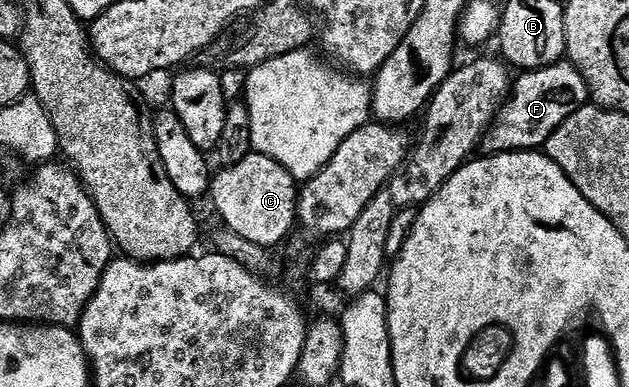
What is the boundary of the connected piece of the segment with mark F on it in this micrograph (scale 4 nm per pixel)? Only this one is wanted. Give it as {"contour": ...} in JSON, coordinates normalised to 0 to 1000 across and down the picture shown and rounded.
{"contour":[[[895,155],[871,176],[857,176],[828,189],[814,222],[812,253],[803,266],[795,305],[784,323],[787,336],[811,336],[814,367],[833,357],[833,380],[855,388],[866,380],[874,354],[940,261],[940,240],[922,178],[905,158]]]}

